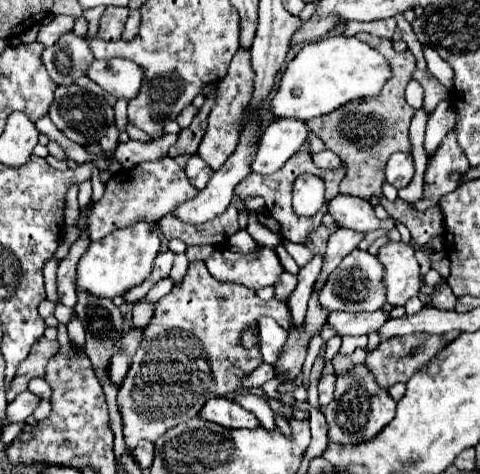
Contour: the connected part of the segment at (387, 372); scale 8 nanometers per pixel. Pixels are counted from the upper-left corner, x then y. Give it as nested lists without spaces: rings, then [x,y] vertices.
[[[412,333],[404,337],[394,337],[392,341],[382,341],[372,353],[366,357],[366,367],[374,375],[374,381],[382,389],[390,389],[394,383],[406,383],[416,371],[420,371],[428,359],[432,359],[436,353],[440,353],[456,335],[444,333],[444,335],[428,335],[428,333]]]

